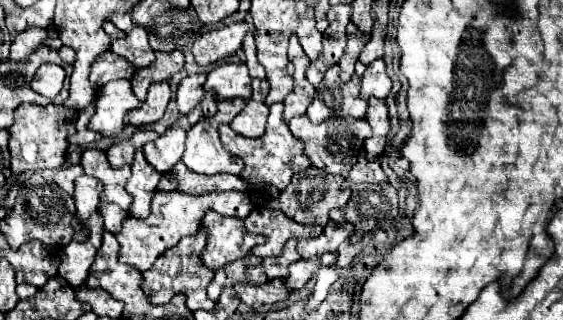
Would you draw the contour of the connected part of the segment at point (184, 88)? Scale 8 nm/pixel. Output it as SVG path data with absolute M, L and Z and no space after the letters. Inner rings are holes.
M189 75L179 83L177 91L177 109L181 115L187 115L191 109L201 107L203 117L211 117L217 111L217 101L203 91L205 75Z

